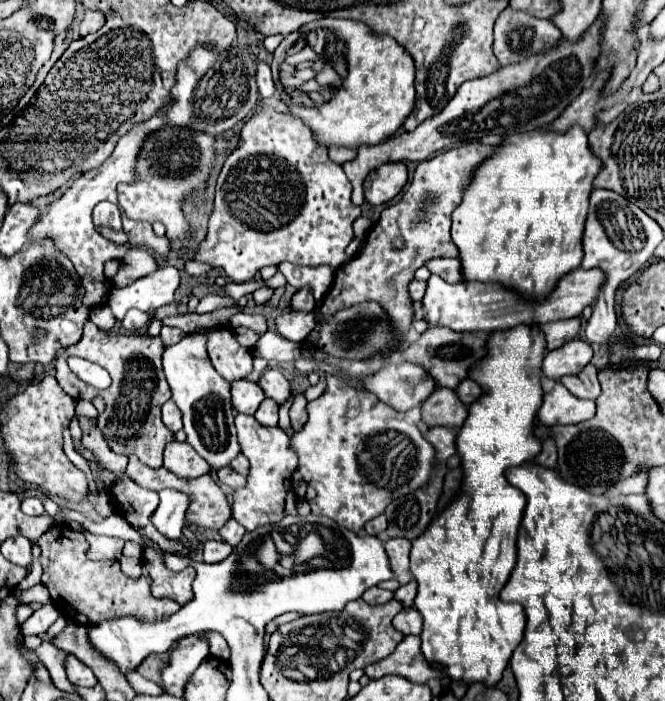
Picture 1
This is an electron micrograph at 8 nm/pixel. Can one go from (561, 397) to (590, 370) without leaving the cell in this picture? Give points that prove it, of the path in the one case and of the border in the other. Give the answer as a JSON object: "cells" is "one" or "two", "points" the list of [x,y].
{"cells":"two","points":[[559,382],[572,395],[582,399],[595,400]]}

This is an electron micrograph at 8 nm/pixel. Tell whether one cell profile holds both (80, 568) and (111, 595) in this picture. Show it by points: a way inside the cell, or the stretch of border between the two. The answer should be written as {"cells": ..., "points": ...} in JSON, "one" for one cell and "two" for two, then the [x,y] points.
{"cells":"one","points":[[97,575]]}

